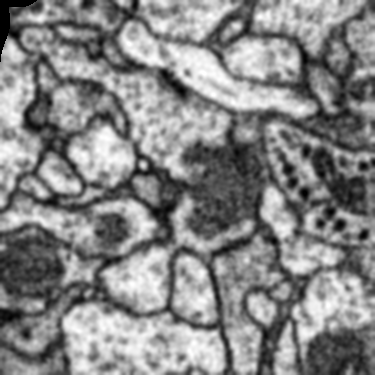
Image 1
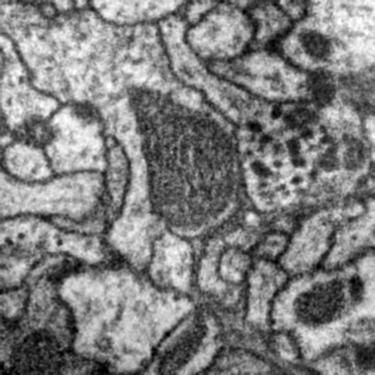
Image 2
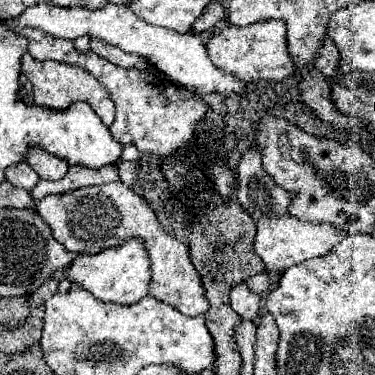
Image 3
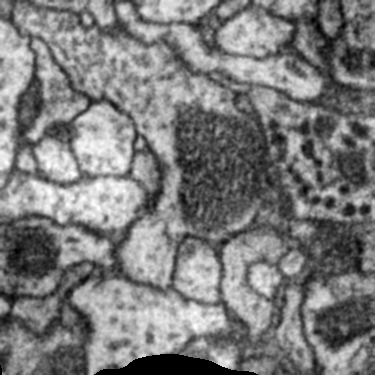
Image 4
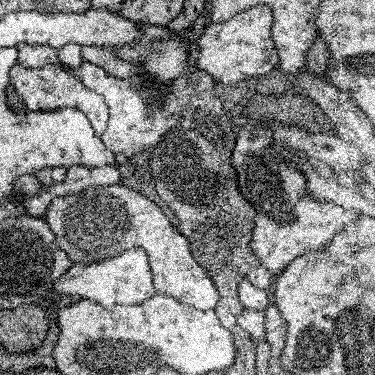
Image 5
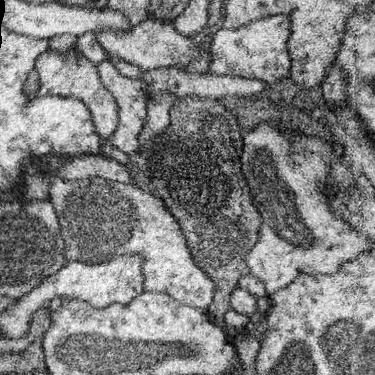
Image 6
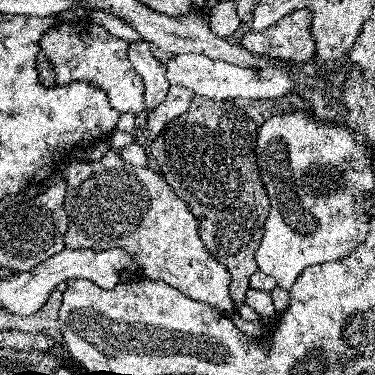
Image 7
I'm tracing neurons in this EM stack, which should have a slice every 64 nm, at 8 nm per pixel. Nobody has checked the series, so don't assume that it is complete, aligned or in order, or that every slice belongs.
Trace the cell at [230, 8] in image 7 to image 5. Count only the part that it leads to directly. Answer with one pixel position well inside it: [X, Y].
[195, 6]

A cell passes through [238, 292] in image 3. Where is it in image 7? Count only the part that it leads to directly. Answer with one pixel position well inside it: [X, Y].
[262, 302]

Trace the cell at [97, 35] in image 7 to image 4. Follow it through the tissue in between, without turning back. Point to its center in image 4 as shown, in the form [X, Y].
[60, 103]

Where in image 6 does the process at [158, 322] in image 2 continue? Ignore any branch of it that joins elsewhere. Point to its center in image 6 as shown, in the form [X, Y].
[93, 355]

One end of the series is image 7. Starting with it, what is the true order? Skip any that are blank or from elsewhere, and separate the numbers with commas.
7, 6, 5, 3, 1, 4, 2

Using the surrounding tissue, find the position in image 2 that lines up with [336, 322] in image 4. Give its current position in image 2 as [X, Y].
[307, 310]

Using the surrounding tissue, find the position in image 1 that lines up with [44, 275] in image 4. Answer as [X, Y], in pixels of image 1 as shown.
[41, 292]

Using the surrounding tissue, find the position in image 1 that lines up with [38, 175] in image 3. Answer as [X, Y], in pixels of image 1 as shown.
[55, 188]

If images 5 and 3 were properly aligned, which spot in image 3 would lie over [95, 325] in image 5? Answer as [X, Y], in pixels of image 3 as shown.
[85, 320]

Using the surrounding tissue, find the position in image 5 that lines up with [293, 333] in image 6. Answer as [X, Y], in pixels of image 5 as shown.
[304, 324]

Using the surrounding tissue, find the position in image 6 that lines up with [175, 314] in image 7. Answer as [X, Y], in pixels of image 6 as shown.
[166, 323]

